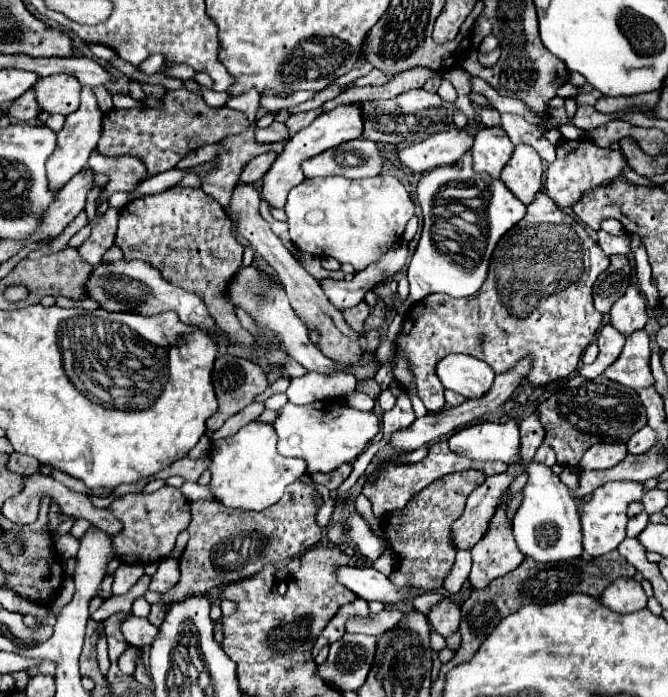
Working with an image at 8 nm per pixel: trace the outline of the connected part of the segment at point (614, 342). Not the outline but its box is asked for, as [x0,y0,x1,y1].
[581,325,625,379]

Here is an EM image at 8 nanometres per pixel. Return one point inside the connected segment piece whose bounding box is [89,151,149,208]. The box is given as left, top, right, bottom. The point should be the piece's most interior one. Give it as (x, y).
(125, 173)

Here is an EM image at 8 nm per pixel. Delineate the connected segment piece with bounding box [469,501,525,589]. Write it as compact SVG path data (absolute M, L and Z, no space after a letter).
M505 501L495 511L485 537L471 549L473 569L469 581L475 589L487 587L493 579L513 571L525 559L525 555L517 549L517 543L513 541L513 529L507 513L509 511Z

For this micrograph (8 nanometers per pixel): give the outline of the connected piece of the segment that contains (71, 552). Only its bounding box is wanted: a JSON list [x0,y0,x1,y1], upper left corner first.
[55,533,79,559]

